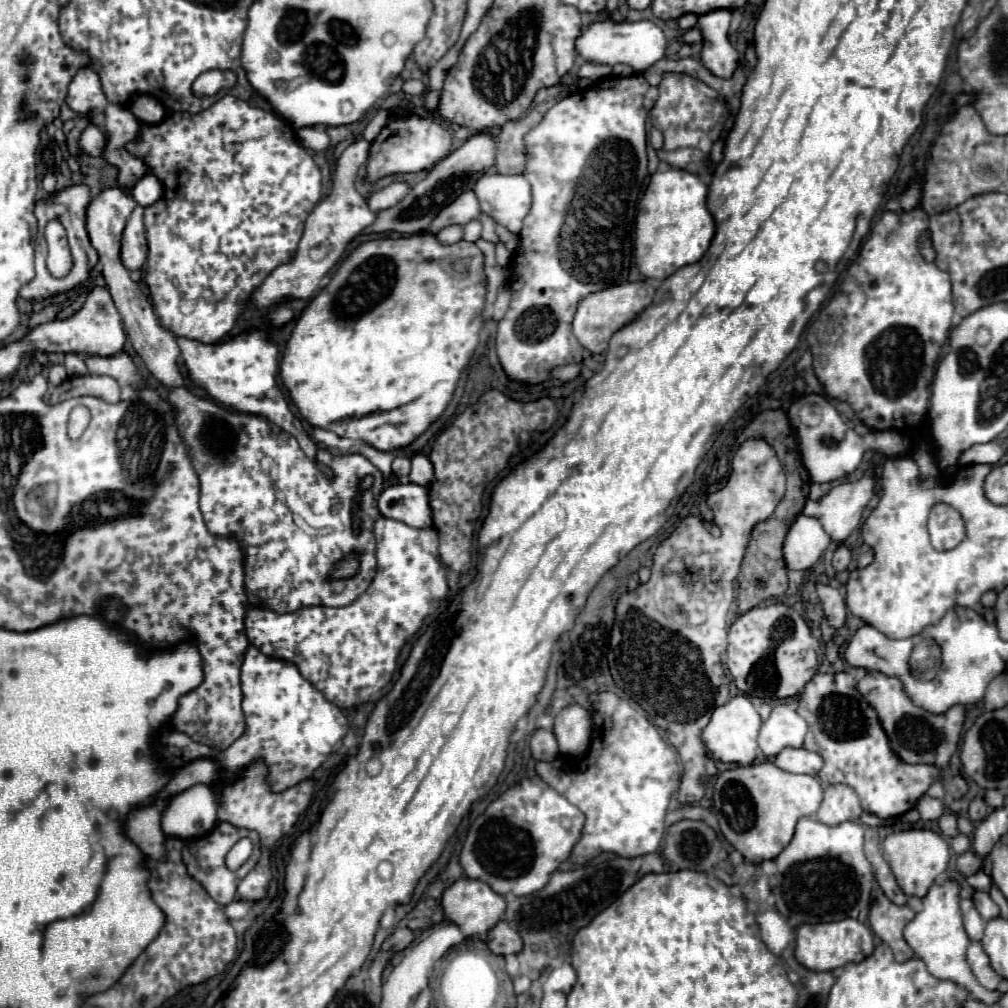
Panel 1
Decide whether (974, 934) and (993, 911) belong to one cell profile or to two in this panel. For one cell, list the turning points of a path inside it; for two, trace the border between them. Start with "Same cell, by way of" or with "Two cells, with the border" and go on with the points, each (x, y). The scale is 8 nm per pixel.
Two cells, with the border (970, 896), (973, 899), (975, 908), (977, 908), (977, 910), (979, 911), (981, 918), (983, 918), (983, 920), (986, 921)

